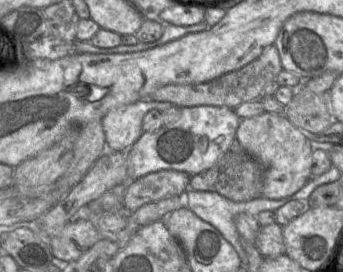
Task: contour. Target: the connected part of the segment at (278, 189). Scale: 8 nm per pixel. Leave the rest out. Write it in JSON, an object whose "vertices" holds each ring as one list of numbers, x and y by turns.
{"vertices":[[264,112,241,119,236,139,263,168,262,197,273,200,289,197,312,177,311,156,315,145,285,115]]}

